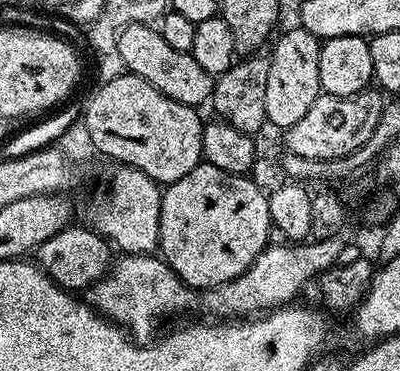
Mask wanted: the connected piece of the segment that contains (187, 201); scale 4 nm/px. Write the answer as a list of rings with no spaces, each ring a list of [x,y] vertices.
[[[203,161],[186,177],[164,188],[159,209],[159,255],[188,287],[208,289],[223,285],[239,277],[251,266],[255,257],[270,246],[273,222],[269,216],[268,194],[251,180],[250,176],[227,173]]]

